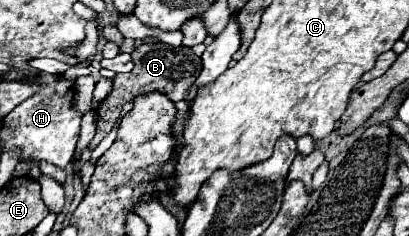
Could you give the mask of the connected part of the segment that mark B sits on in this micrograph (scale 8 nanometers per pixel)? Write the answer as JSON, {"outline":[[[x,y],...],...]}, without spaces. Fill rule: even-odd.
{"outline":[[[149,41],[149,43],[139,45],[131,53],[131,57],[133,57],[135,67],[129,73],[117,73],[115,75],[111,95],[97,109],[97,133],[95,133],[95,137],[93,137],[91,145],[89,145],[91,149],[95,149],[103,141],[103,137],[113,129],[115,121],[121,119],[121,107],[127,101],[135,99],[137,95],[147,95],[147,93],[159,91],[159,93],[167,95],[173,103],[177,103],[177,101],[181,101],[185,97],[185,93],[189,91],[189,87],[195,83],[195,79],[199,77],[199,73],[203,69],[201,57],[197,57],[193,53],[193,49],[185,47],[185,45],[171,47],[171,45],[165,45],[161,41]]]}

